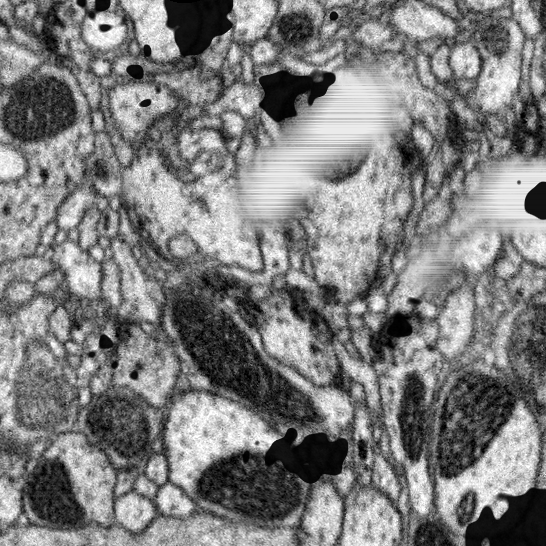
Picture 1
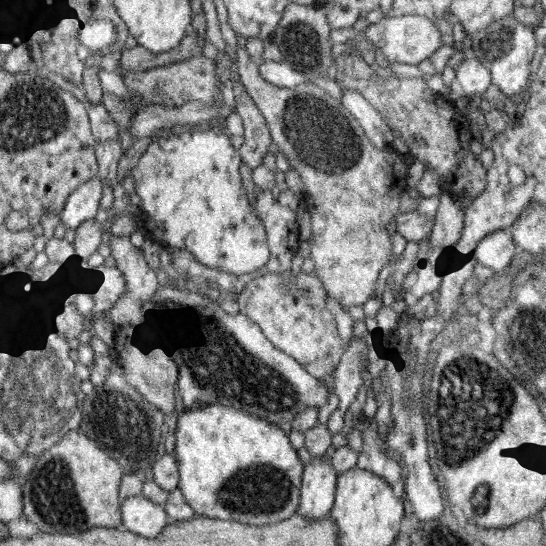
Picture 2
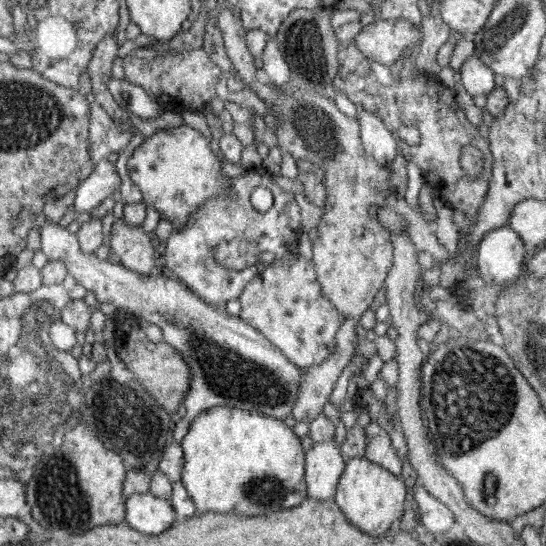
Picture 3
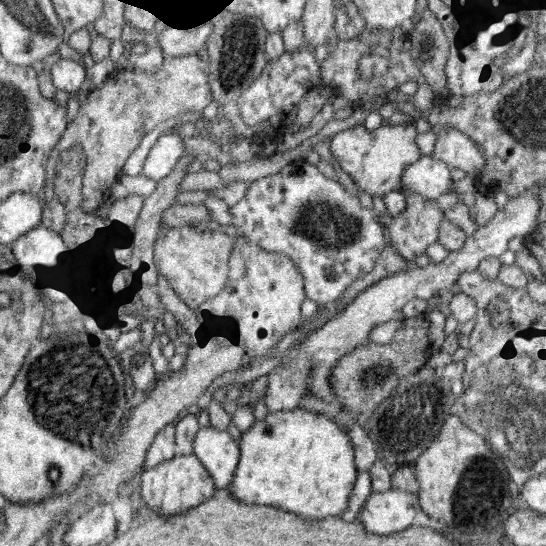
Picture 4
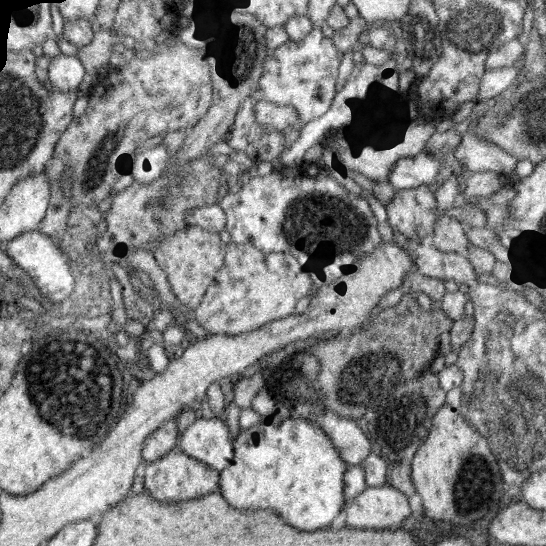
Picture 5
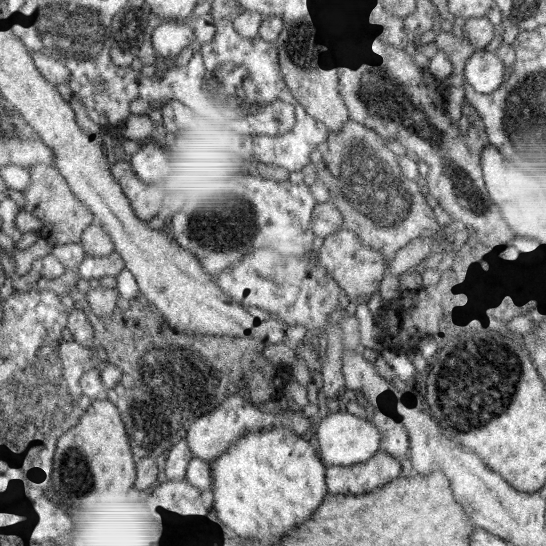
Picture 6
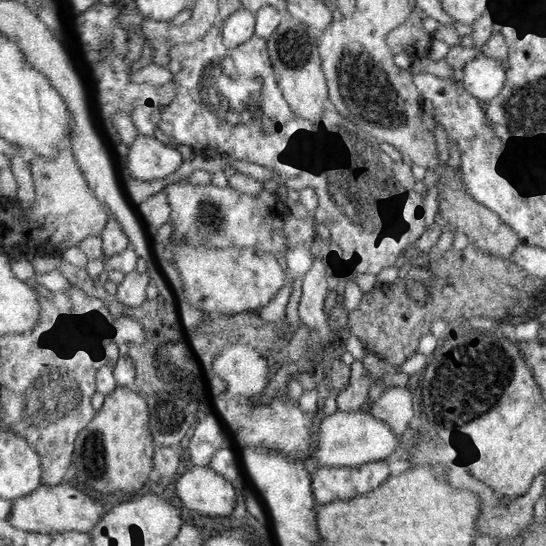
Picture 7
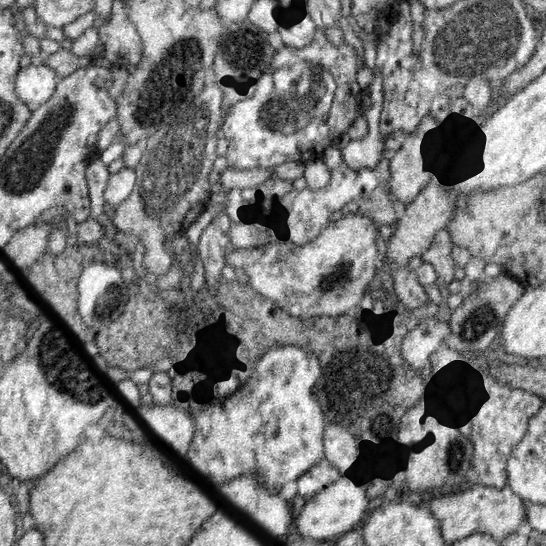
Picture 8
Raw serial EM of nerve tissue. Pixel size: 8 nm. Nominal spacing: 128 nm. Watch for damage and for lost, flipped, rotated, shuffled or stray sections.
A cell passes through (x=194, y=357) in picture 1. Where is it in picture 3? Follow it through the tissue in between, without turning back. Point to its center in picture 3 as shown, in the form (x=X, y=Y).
(x=235, y=366)

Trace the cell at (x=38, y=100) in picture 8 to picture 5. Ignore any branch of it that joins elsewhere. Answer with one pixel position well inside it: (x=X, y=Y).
(x=65, y=74)

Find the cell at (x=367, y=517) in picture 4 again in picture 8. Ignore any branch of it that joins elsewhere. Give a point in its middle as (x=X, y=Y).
(x=338, y=509)

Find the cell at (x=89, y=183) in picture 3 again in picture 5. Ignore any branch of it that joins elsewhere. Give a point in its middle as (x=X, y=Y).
(x=418, y=171)

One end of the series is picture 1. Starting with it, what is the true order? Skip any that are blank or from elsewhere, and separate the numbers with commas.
1, 2, 3, 4, 5, 6, 7, 8

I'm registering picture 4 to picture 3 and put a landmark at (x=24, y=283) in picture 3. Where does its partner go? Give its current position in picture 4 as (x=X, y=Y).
(x=521, y=283)

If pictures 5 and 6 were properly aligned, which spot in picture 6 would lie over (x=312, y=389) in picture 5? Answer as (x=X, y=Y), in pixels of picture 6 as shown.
(x=233, y=389)

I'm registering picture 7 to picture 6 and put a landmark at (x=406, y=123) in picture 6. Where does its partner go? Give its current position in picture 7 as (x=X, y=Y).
(x=396, y=127)

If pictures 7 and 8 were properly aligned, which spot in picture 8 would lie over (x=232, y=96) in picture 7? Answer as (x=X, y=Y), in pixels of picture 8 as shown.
(x=302, y=96)

